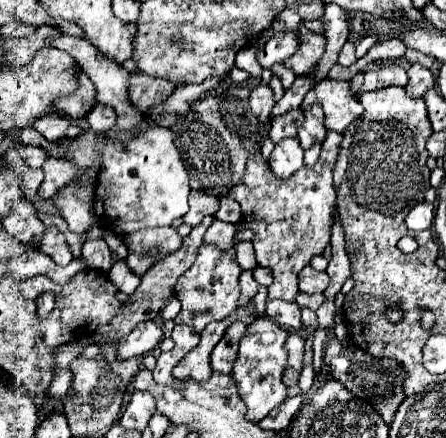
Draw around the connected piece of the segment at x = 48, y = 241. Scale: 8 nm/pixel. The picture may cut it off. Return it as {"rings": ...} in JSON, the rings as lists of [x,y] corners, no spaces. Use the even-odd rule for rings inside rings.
{"rings":[[[46,227],[42,241],[38,245],[38,251],[50,255],[60,267],[66,267],[74,257],[66,245],[66,239],[58,227]]]}

